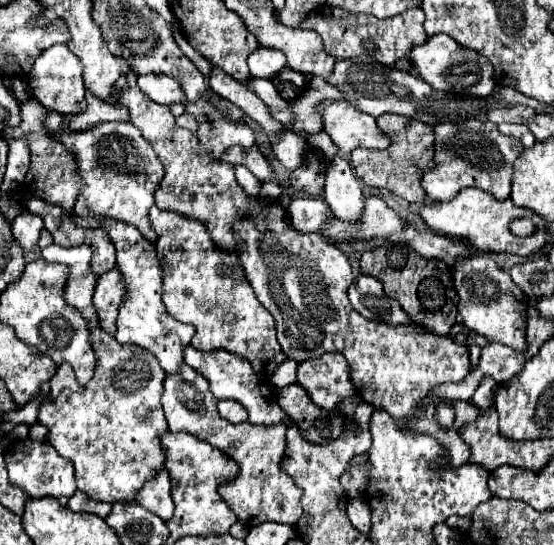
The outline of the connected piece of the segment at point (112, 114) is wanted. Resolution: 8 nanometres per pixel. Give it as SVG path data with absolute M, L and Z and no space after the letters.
M87 90L87 108L85 112L79 114L71 114L65 118L65 126L69 126L69 130L89 130L101 122L127 122L129 120L129 110L125 110L125 106L121 104L111 104L105 102L101 98L97 98L95 94L89 94Z

